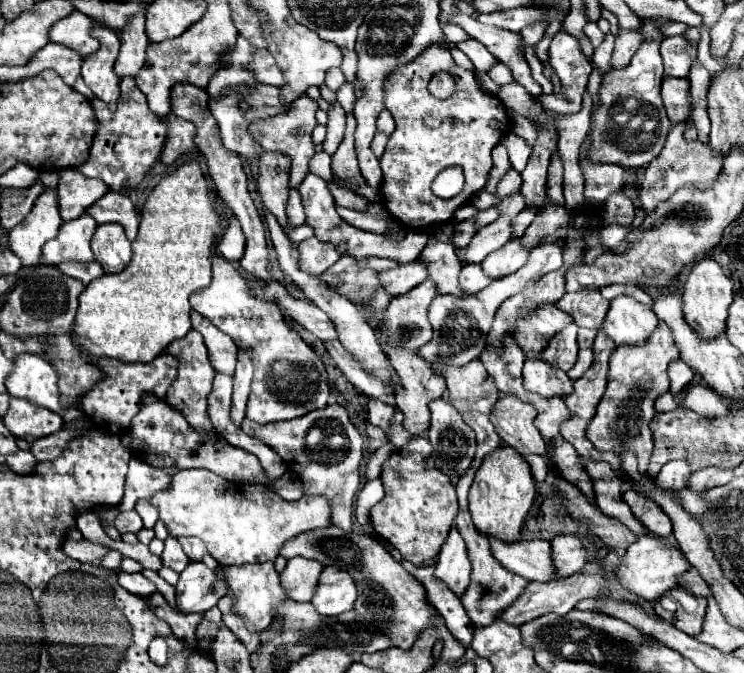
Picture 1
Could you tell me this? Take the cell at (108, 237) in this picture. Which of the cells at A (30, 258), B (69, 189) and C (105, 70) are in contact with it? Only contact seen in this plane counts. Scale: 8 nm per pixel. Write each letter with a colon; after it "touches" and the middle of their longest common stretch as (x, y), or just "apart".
A: apart
B: apart
C: apart

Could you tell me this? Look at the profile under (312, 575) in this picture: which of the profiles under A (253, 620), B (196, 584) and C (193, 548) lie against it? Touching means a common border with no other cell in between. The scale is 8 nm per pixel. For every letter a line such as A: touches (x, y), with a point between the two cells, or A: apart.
A: touches (281, 586)
B: apart
C: apart

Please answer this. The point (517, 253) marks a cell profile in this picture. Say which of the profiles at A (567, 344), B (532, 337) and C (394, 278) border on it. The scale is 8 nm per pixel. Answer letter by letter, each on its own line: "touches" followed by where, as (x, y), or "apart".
A: apart
B: apart
C: apart

